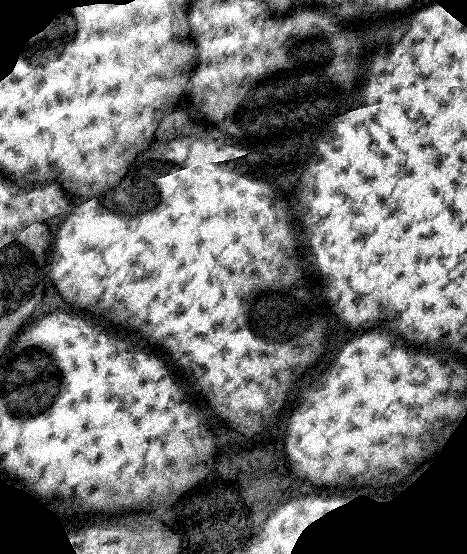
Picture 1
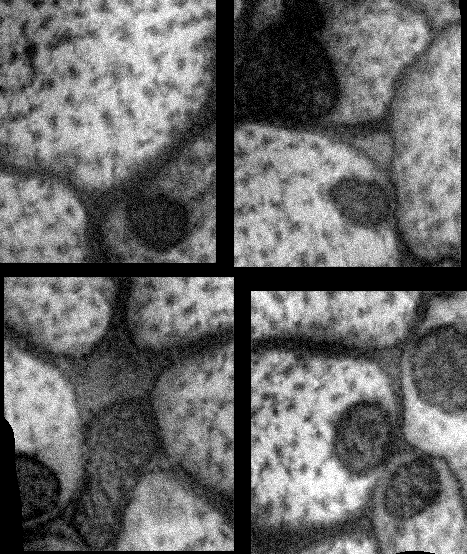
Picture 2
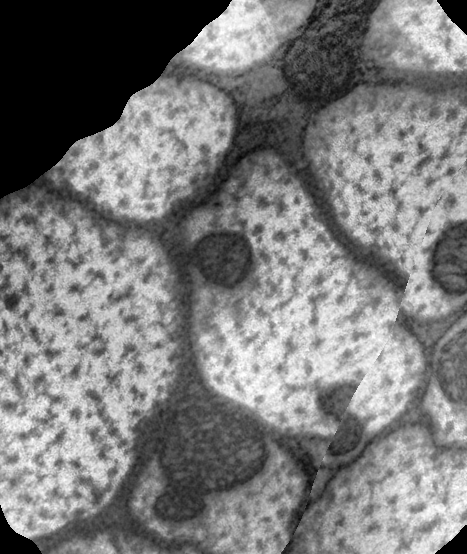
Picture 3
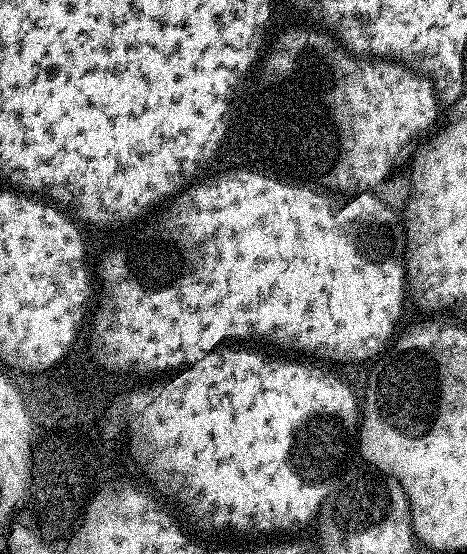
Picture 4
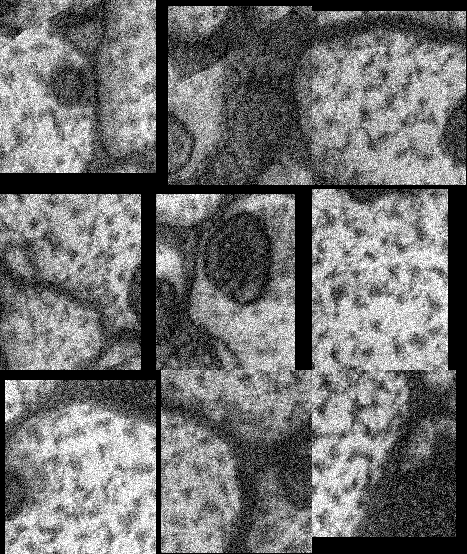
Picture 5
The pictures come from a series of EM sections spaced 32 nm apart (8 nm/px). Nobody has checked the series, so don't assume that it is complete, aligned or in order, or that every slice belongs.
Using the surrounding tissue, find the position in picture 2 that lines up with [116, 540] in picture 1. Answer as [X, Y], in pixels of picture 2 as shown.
[193, 505]

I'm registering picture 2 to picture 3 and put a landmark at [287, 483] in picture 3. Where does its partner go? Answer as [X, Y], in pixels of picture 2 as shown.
[370, 104]

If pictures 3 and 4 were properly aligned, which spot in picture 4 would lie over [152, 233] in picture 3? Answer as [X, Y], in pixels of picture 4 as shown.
[88, 223]

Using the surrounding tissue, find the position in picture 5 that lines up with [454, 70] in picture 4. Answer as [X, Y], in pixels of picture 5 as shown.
[120, 298]

